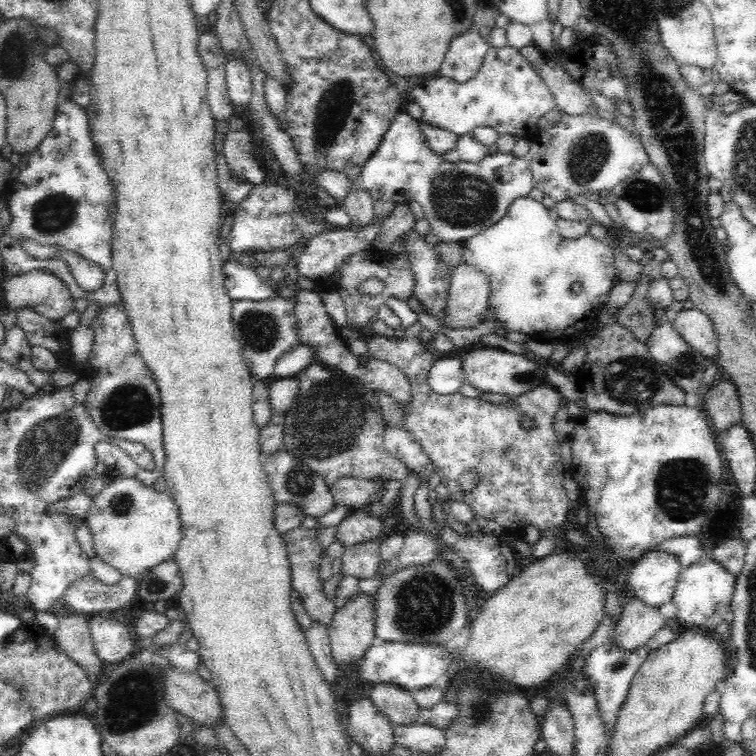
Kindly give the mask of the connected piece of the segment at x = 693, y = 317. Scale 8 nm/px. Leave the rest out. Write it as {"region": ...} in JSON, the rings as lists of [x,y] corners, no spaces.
{"region":[[[696,308],[682,310],[674,320],[674,328],[684,338],[684,342],[692,346],[692,350],[698,350],[704,358],[716,358],[720,346],[718,334],[712,320],[704,312]]]}

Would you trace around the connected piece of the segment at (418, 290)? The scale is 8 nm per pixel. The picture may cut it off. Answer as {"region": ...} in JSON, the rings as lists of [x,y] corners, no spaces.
{"region":[[[412,234],[404,254],[412,258],[412,272],[416,276],[414,296],[420,300],[428,314],[434,314],[442,320],[452,280],[452,268],[448,268],[436,256],[436,246],[428,246],[424,236]]]}

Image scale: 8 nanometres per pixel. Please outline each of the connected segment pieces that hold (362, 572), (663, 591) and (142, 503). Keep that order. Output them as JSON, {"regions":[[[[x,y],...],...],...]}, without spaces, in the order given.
{"regions":[[[[368,540],[362,544],[356,544],[352,548],[344,548],[342,560],[338,564],[338,570],[342,576],[356,576],[356,578],[372,578],[378,572],[378,566],[382,562],[380,558],[380,540]]],[[[654,550],[636,560],[628,582],[636,598],[642,598],[648,606],[662,608],[674,598],[680,574],[682,566],[676,554]]],[[[114,474],[106,478],[106,486],[92,496],[84,524],[92,532],[96,556],[116,568],[124,578],[140,578],[172,560],[182,540],[182,520],[174,498],[130,476]]]]}

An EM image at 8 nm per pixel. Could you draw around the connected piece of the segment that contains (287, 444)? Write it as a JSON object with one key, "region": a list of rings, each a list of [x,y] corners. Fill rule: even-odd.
{"region":[[[312,364],[298,376],[298,394],[292,410],[284,416],[284,452],[320,474],[332,486],[342,476],[360,480],[402,480],[410,472],[392,458],[384,444],[386,424],[362,398],[362,386],[352,376],[334,372],[324,364]],[[366,404],[366,406],[364,406]]]}

